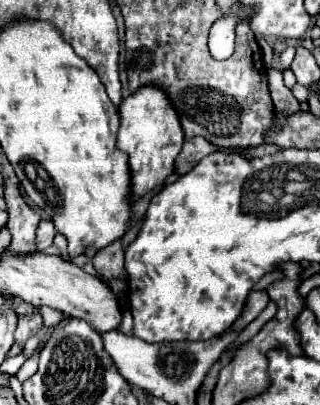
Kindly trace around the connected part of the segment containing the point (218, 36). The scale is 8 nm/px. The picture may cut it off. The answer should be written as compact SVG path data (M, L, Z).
M226 16L212 25L208 37L208 47L214 59L224 61L233 54L235 27L236 18L234 16Z

